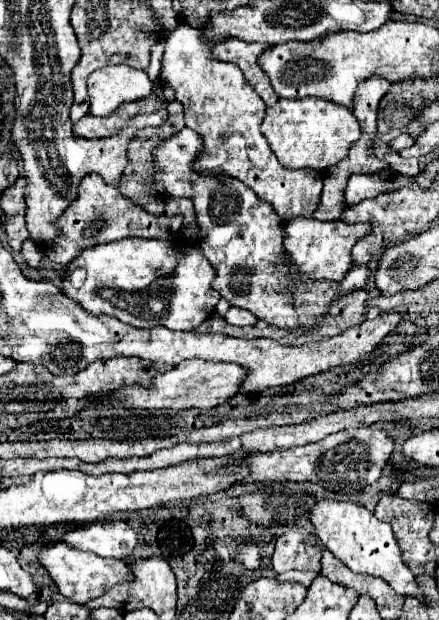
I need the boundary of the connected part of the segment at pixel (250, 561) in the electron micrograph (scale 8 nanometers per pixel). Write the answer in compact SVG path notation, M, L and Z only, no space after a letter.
M247 546L247 548L243 548L241 554L237 556L237 560L239 560L245 568L249 568L249 570L255 570L255 568L261 566L261 560L259 560L259 558L261 558L261 556L259 556L259 548L257 548L257 546Z

